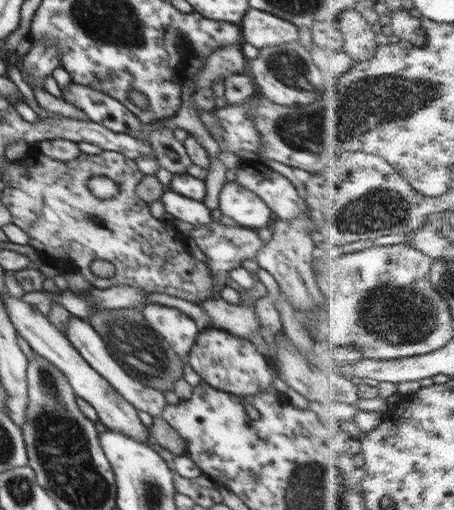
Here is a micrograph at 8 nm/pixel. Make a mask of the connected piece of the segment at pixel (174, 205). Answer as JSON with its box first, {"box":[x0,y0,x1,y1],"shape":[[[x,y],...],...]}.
{"box":[160,190,213,227],"shape":[[[165,190],[160,196],[165,210],[185,222],[194,224],[195,227],[213,222],[211,218],[211,210],[202,202],[181,196],[172,190]]]}

